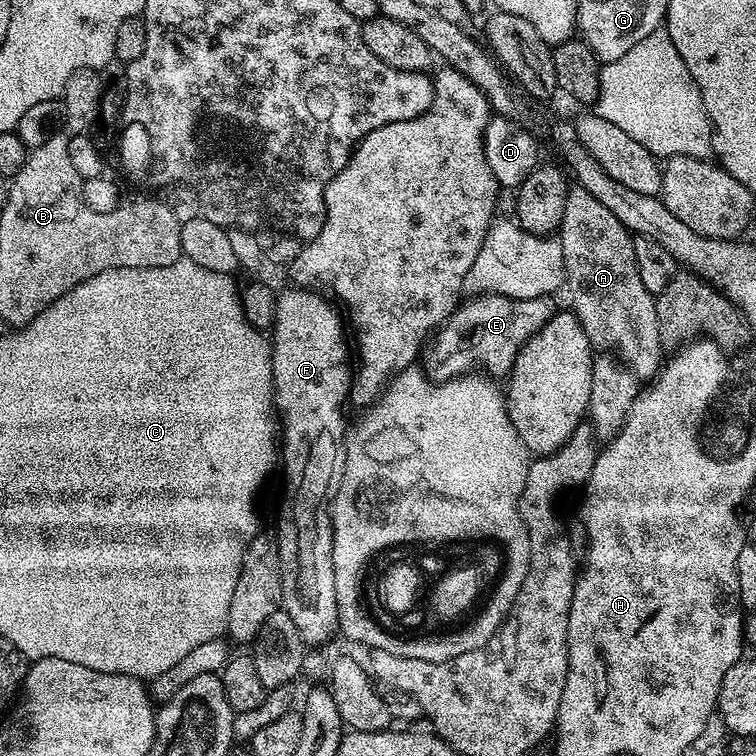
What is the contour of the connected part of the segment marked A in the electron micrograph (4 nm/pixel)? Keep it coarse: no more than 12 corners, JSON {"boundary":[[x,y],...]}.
{"boundary":[[569,187],[558,239],[570,310],[637,378],[662,367],[634,237]]}

